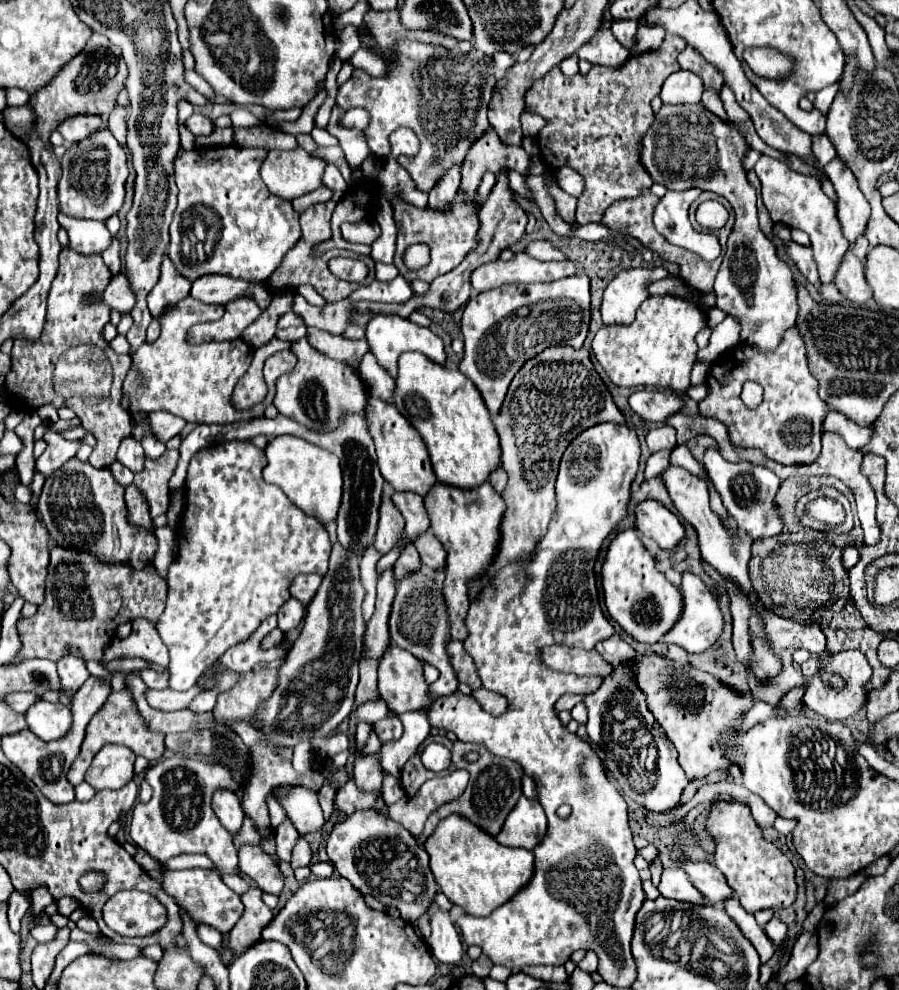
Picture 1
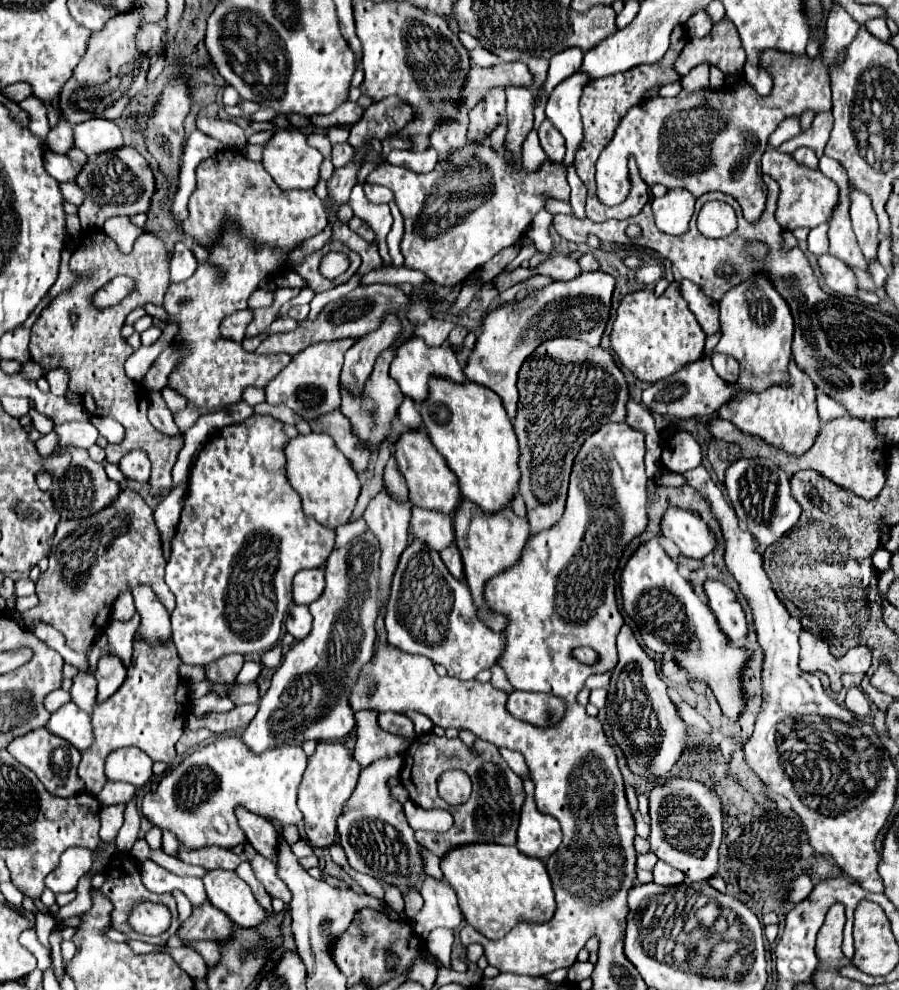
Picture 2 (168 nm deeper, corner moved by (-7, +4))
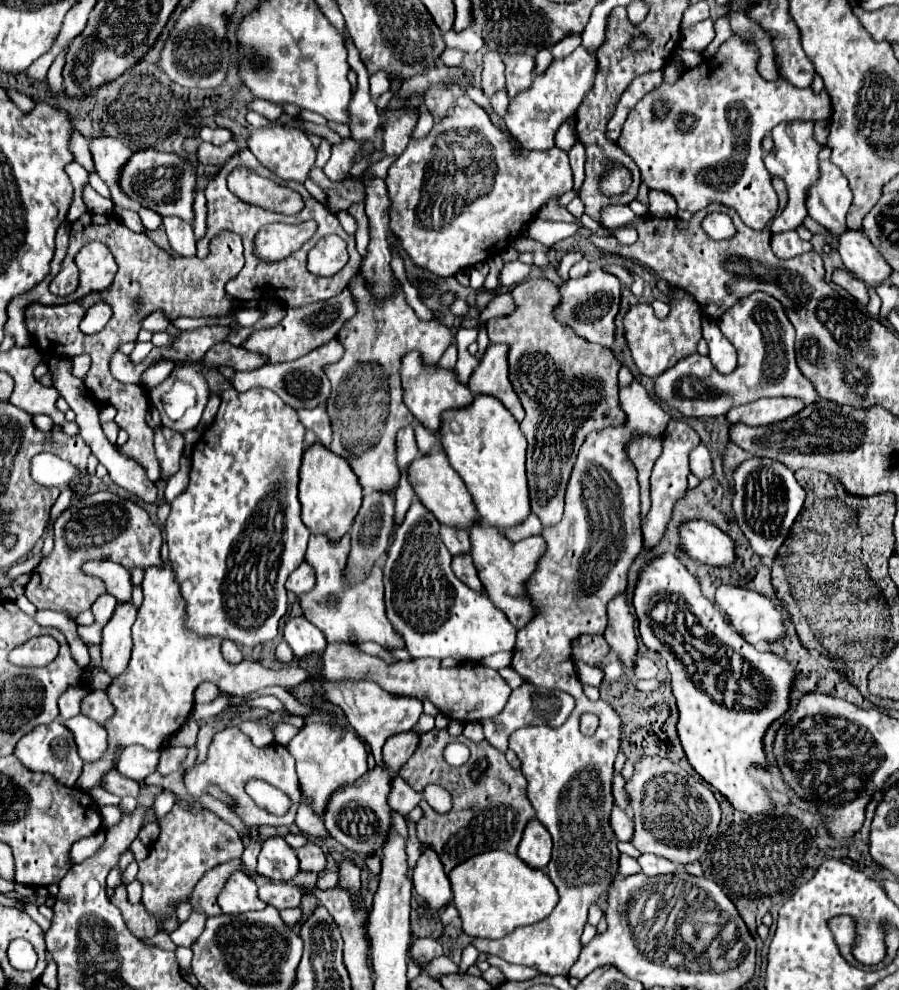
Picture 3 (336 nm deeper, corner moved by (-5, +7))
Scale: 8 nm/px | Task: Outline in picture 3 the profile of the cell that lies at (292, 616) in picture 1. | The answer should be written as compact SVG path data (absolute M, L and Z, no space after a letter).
M293 616L285 624L285 640L297 658L309 652L321 652L325 648L325 636L305 616Z

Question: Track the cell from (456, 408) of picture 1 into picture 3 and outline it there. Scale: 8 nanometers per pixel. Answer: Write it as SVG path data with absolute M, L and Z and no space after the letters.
M475 394L469 406L445 410L441 416L439 442L451 468L461 476L483 524L509 528L521 524L529 514L529 488L525 476L527 440L517 420L489 394Z

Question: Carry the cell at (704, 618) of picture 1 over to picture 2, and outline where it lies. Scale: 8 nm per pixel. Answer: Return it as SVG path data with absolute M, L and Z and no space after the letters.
M707 581L705 593L723 633L727 633L727 637L735 641L735 645L743 645L747 639L747 619L733 589L721 581Z

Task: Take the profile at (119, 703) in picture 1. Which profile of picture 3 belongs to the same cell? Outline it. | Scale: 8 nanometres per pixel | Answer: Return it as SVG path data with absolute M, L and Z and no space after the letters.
M169 562L163 570L145 570L143 596L143 606L139 608L137 620L133 624L133 652L129 666L107 688L107 696L115 706L113 718L103 724L109 734L109 750L105 750L105 758L101 758L101 762L85 762L77 780L77 788L85 792L101 786L103 776L113 770L115 754L121 748L141 744L149 750L161 750L189 718L193 710L193 692L201 682L217 682L223 692L245 696L265 686L291 688L297 686L297 682L301 682L305 676L297 664L287 668L267 668L259 662L243 660L241 664L233 666L221 656L221 638L201 638L197 634L187 634L181 624L185 620L185 602L177 582L173 580Z

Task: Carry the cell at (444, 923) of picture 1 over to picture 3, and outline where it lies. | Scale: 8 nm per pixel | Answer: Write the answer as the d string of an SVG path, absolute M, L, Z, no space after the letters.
M427 848L413 870L415 892L425 900L429 914L439 914L451 902L451 884L441 866L439 856Z

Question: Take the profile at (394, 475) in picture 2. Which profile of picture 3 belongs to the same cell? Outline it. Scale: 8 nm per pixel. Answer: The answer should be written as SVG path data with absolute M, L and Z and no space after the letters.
M407 426L397 434L397 466L403 470L407 468L415 458L419 456L417 444L415 444L415 436L413 436L413 428Z

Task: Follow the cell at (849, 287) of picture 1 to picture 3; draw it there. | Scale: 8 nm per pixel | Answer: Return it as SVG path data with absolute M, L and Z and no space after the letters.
M829 160L821 162L821 180L809 190L807 210L813 220L825 226L833 236L847 230L845 216L851 206L851 190L847 178Z

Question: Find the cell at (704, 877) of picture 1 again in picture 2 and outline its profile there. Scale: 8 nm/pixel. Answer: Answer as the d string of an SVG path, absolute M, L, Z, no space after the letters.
M669 777L649 791L651 851L671 867L683 871L689 881L707 881L717 873L717 849L723 835L723 807L713 789L695 779Z

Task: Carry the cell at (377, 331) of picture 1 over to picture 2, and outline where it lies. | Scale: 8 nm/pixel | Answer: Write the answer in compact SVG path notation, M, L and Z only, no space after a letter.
M409 339L397 349L397 357L391 363L391 377L399 383L401 391L407 397L411 397L417 405L427 401L427 397L429 397L429 379L431 377L449 379L449 381L455 381L455 383L465 383L467 381L467 377L463 373L463 367L457 361L457 355L453 353L451 347L431 349L431 347L423 345L423 341L419 341L419 339Z

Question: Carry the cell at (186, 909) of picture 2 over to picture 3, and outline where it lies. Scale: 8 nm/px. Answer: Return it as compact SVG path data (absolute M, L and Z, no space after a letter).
M191 914L187 922L183 922L175 932L171 932L171 940L177 946L191 947L193 940L199 938L203 928L205 928L205 916L203 914Z

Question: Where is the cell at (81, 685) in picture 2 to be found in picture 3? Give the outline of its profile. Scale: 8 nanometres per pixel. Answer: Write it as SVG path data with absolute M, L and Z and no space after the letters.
M91 690L91 692L87 692L87 696L81 702L81 712L85 716L89 716L91 720L103 724L107 718L111 718L113 704L109 702L109 698L103 690Z

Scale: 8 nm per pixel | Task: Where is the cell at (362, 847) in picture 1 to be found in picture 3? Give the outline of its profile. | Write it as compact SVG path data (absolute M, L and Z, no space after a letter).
M403 732L403 734L395 734L391 738L387 738L385 746L383 746L383 760L385 766L375 766L373 770L365 772L361 778L357 778L357 782L353 782L351 786L343 786L343 790L337 790L327 806L325 812L325 828L329 830L329 834L343 844L347 850L359 854L359 856L373 856L373 854L381 854L385 838L391 832L391 814L393 808L389 806L387 798L391 792L391 784L393 778L399 776L401 766L411 758L413 750L417 748L419 742L419 734L413 732Z

